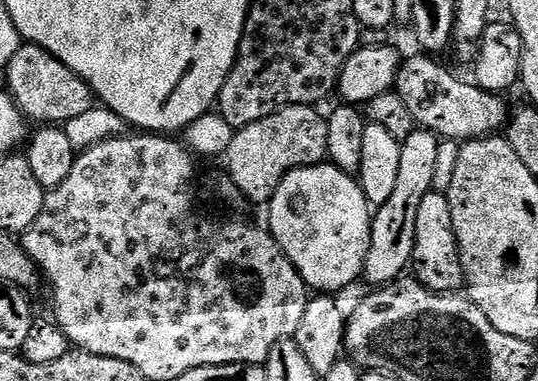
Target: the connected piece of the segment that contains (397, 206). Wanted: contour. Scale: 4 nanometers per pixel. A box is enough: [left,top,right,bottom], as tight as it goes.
[362,128,440,287]

